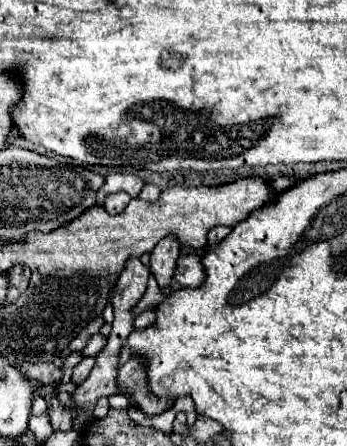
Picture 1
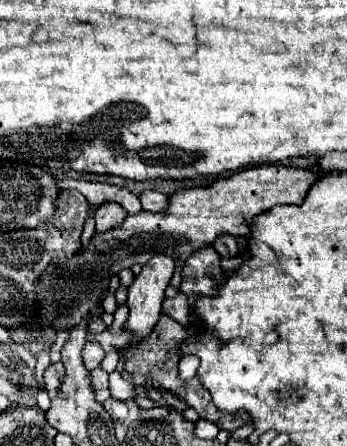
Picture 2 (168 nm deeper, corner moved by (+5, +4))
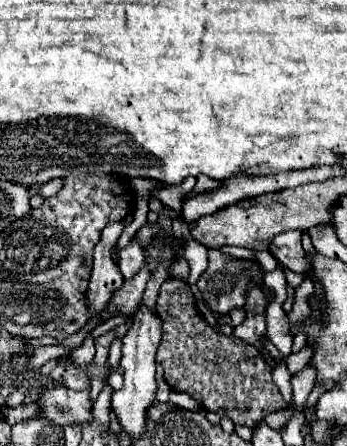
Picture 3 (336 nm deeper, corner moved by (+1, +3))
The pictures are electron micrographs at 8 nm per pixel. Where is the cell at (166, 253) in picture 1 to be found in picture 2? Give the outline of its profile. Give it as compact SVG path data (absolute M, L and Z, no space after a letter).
M165 254L153 256L129 286L129 320L125 324L127 330L137 334L137 340L149 336L161 316L161 304L165 300L163 292L169 286L175 264L173 258L165 258Z

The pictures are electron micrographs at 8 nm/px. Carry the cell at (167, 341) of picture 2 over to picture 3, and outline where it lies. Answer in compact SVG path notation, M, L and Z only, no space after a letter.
M167 277L161 285L157 309L163 320L157 363L165 367L165 381L175 391L187 391L207 411L227 415L235 425L255 427L265 415L281 411L287 401L271 379L271 367L261 353L237 337L217 333L199 313L195 297L185 279Z

